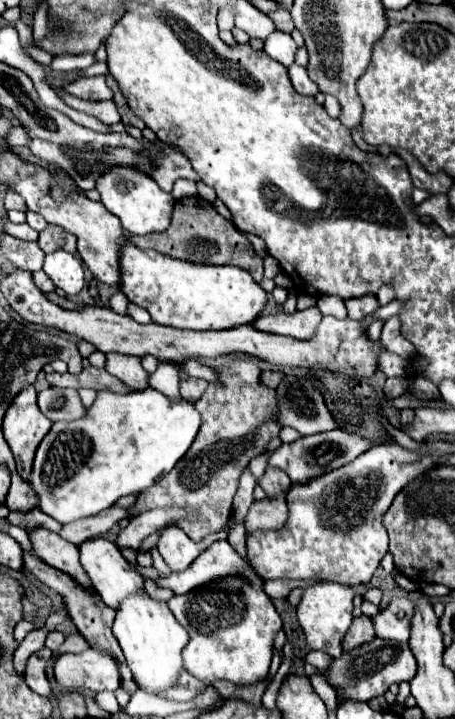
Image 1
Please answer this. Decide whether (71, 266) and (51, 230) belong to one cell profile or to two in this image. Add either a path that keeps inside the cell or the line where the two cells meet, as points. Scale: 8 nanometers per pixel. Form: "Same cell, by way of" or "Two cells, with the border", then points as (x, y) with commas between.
Two cells, with the border (45, 254), (50, 254), (60, 249), (65, 249), (70, 253), (77, 254)

